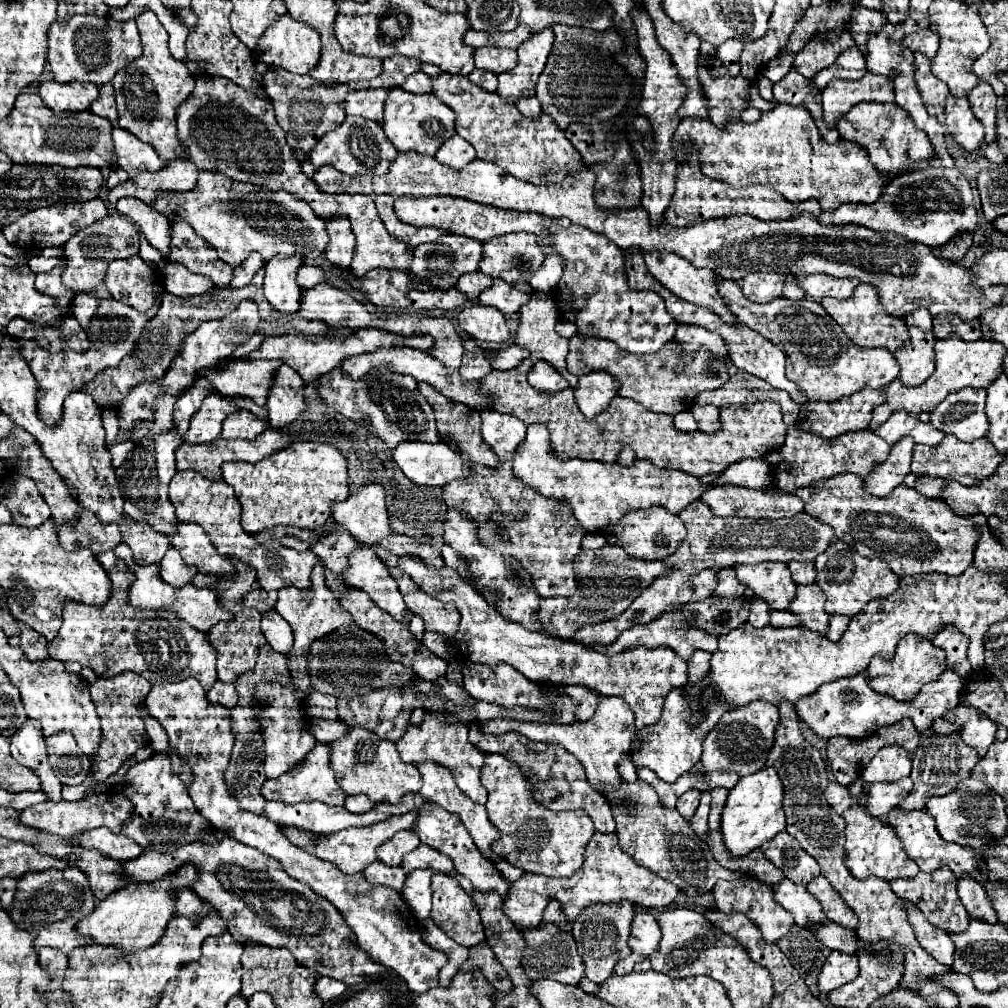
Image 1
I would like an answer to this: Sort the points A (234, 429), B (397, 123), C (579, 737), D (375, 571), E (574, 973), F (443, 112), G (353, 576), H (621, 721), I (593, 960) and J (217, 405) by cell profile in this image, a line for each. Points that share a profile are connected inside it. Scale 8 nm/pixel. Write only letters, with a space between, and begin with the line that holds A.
A
B F
C H
D G
E
I
J

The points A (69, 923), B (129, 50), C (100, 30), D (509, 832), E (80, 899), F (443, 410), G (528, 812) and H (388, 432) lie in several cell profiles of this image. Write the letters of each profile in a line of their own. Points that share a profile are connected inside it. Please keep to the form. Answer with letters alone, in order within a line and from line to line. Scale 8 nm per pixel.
A E
B C
D G
F
H

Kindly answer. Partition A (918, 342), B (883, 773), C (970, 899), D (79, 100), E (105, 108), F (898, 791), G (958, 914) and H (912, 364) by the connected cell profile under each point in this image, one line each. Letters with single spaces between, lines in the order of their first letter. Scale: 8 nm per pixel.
A H
B
C
D
E
F
G

